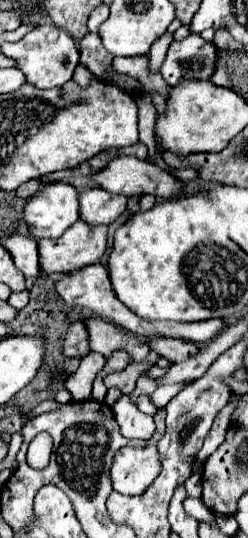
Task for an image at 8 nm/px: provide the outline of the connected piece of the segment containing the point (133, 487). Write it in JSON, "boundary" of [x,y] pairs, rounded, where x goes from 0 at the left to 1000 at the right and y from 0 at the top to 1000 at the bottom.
{"boundary":[[[504,829],[464,844],[448,866],[456,907],[512,922],[577,918],[649,877],[649,851],[625,829]]]}

